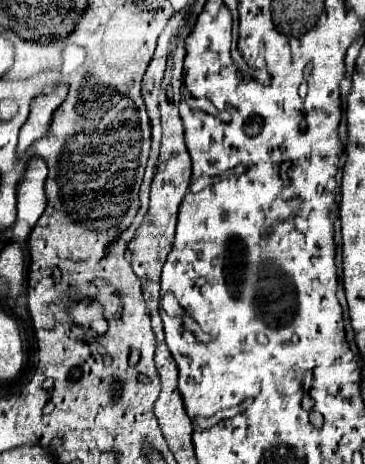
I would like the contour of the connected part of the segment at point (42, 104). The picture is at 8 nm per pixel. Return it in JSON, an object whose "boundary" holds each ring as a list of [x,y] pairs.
{"boundary":[[[57,84],[51,92],[43,92],[31,100],[29,118],[25,120],[25,124],[19,130],[19,144],[17,144],[19,154],[25,154],[39,138],[43,138],[49,132],[53,114],[65,100],[67,88],[69,86],[65,84]]]}

